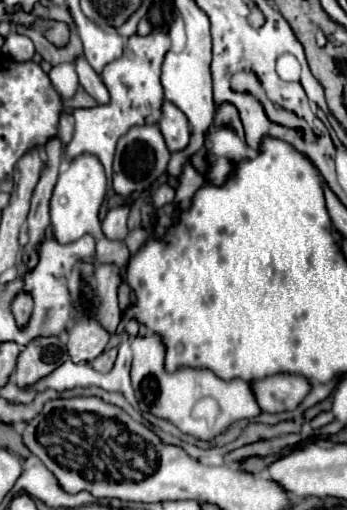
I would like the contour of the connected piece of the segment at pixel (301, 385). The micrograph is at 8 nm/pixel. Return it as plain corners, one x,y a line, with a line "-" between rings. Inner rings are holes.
275,374
271,378
263,378
263,382
253,382
253,390
261,410
277,414
295,410
311,392
311,384
305,376

